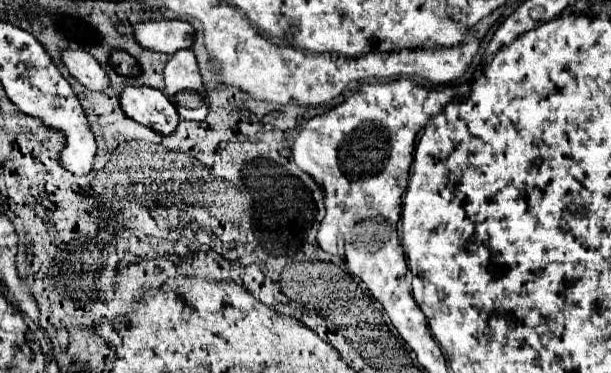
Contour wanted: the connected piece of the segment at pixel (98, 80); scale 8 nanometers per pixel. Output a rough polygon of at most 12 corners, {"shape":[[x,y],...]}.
{"shape":[[83,49],[63,51],[69,73],[91,91],[109,87],[107,73]]}

